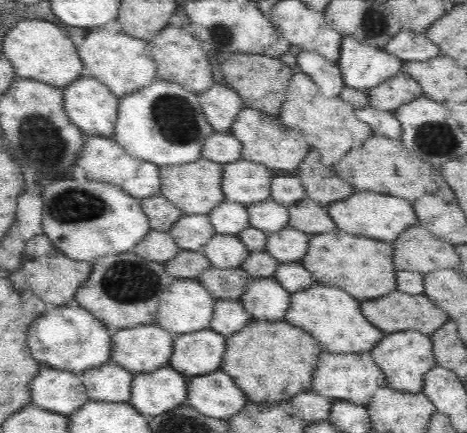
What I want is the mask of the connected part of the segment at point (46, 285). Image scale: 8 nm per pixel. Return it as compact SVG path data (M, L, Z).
M45 234L26 241L21 266L17 269L26 282L26 290L53 306L71 302L85 279L91 274L92 261L77 261L57 250Z

